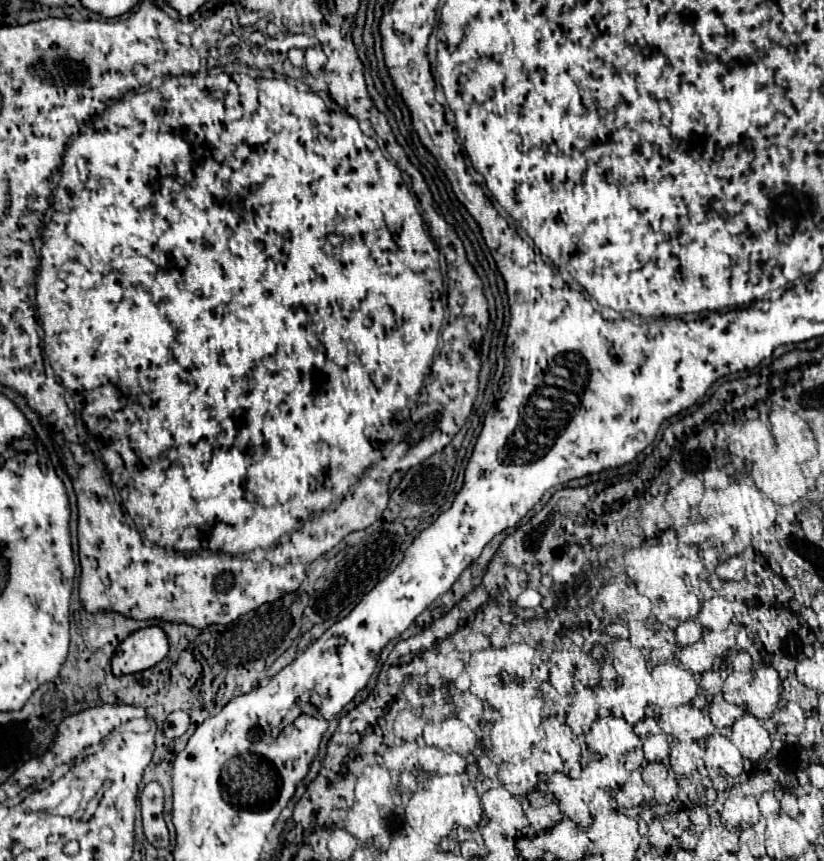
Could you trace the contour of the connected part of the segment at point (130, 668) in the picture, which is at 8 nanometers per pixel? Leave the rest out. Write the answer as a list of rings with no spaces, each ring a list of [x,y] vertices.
[[[148,626],[132,632],[112,656],[112,672],[116,676],[142,672],[152,668],[168,654],[168,636],[160,626]]]

